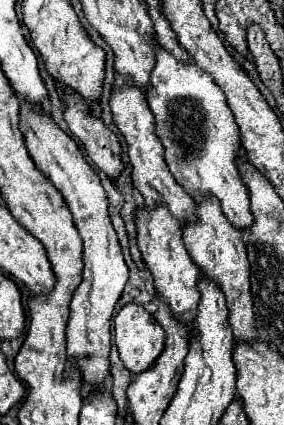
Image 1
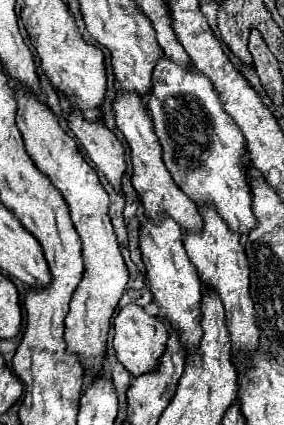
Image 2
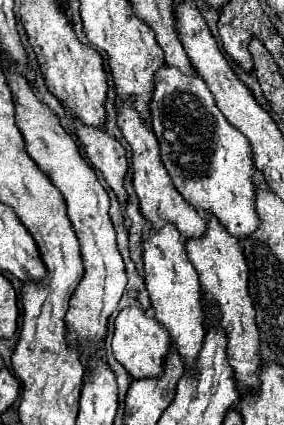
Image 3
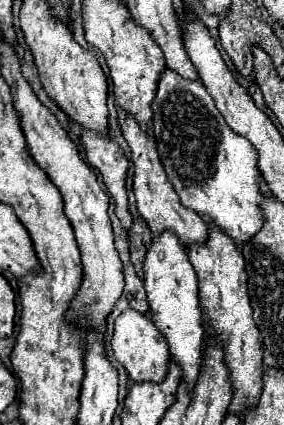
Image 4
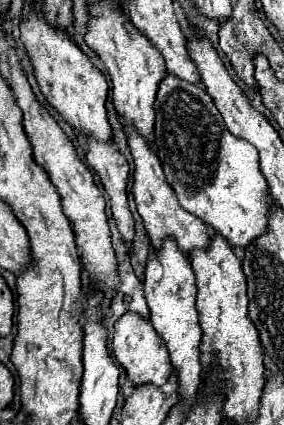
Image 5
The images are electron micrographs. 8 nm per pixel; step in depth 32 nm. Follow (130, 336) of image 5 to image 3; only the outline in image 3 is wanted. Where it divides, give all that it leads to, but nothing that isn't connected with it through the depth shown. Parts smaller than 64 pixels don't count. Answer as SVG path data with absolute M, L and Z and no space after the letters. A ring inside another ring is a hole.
M138 306L124 308L114 322L114 336L112 336L112 350L116 360L128 370L132 378L146 378L146 376L158 376L164 364L164 356L168 352L170 336L164 330L164 326L156 320L144 314Z

